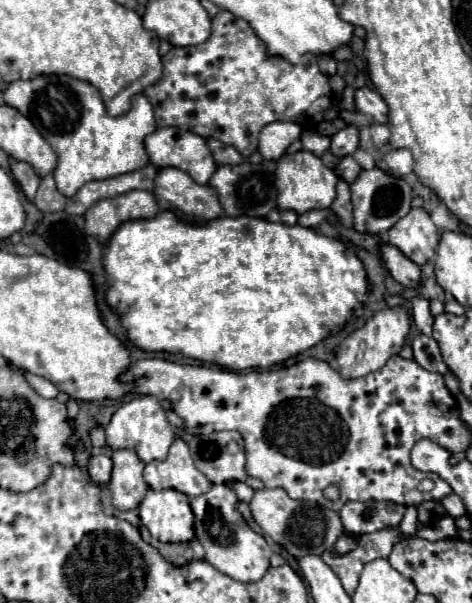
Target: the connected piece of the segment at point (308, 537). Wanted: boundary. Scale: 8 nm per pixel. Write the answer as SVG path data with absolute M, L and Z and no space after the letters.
M258 489L250 501L250 511L254 521L268 533L276 543L280 543L290 555L322 555L328 547L332 547L338 537L344 533L342 521L336 511L324 509L312 501L296 501L290 499L284 489Z

